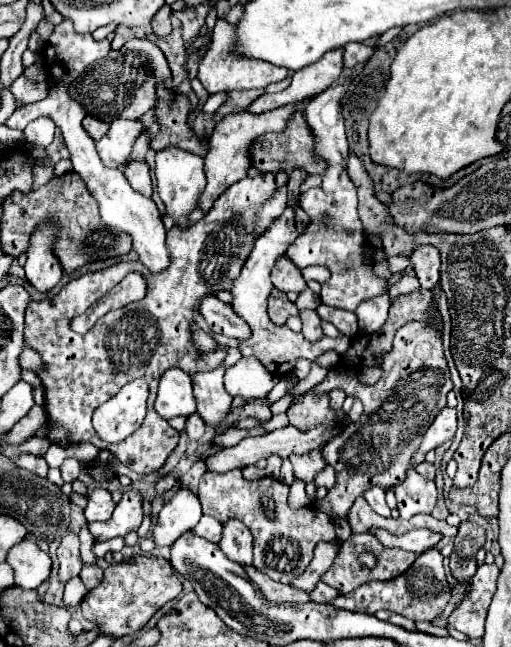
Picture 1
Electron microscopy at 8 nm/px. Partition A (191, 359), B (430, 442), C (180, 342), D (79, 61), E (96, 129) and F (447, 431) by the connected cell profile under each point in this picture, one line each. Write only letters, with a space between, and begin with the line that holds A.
A C
B F
D
E

